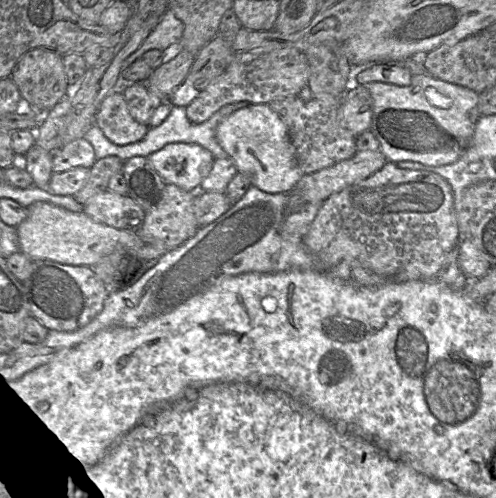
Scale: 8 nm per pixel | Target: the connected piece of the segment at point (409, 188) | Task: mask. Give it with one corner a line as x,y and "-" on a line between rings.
387,162
368,178
329,196
303,238
305,247
319,261
319,271
341,262
364,267
375,274
392,278
412,264
433,263
452,251
461,241
450,184
442,176
423,170
400,169

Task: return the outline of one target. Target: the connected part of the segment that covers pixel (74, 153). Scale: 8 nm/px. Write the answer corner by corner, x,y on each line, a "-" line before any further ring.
83,137
53,153
52,171
62,173
80,166
90,169
96,160
93,146

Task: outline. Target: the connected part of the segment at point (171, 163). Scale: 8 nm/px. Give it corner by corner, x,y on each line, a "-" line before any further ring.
170,143
147,159
166,183
198,193
200,183
209,174
214,156
198,144

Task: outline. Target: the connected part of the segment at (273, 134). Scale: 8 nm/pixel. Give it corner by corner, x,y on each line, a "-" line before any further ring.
250,104
227,116
216,128
216,139
238,172
249,176
252,185
262,191
288,193
304,175
287,126
268,104

